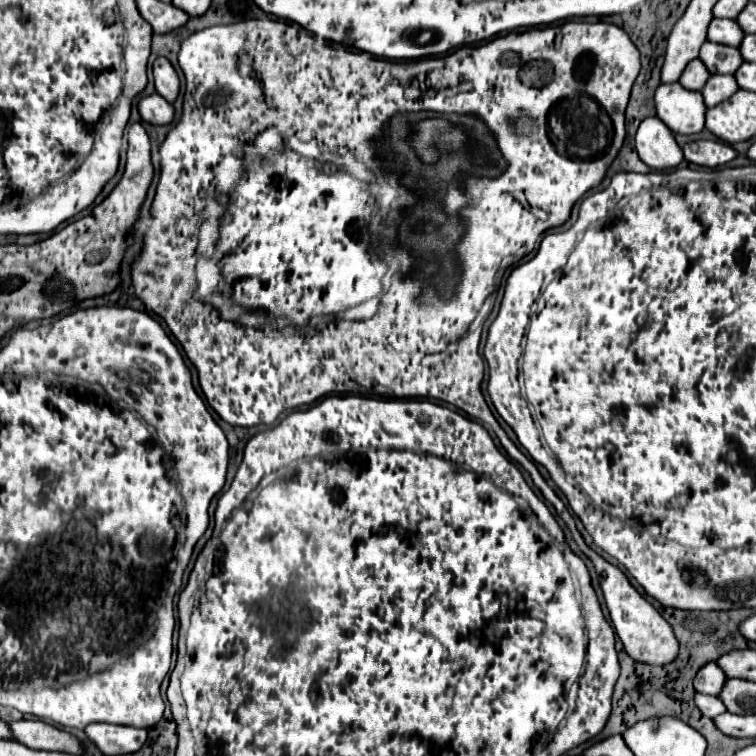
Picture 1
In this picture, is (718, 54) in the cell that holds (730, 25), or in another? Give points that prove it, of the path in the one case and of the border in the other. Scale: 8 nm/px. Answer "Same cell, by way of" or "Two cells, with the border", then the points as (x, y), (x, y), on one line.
Two cells, with the border (707, 40), (712, 41), (712, 43), (720, 43), (720, 45), (729, 45), (732, 47), (739, 48)

